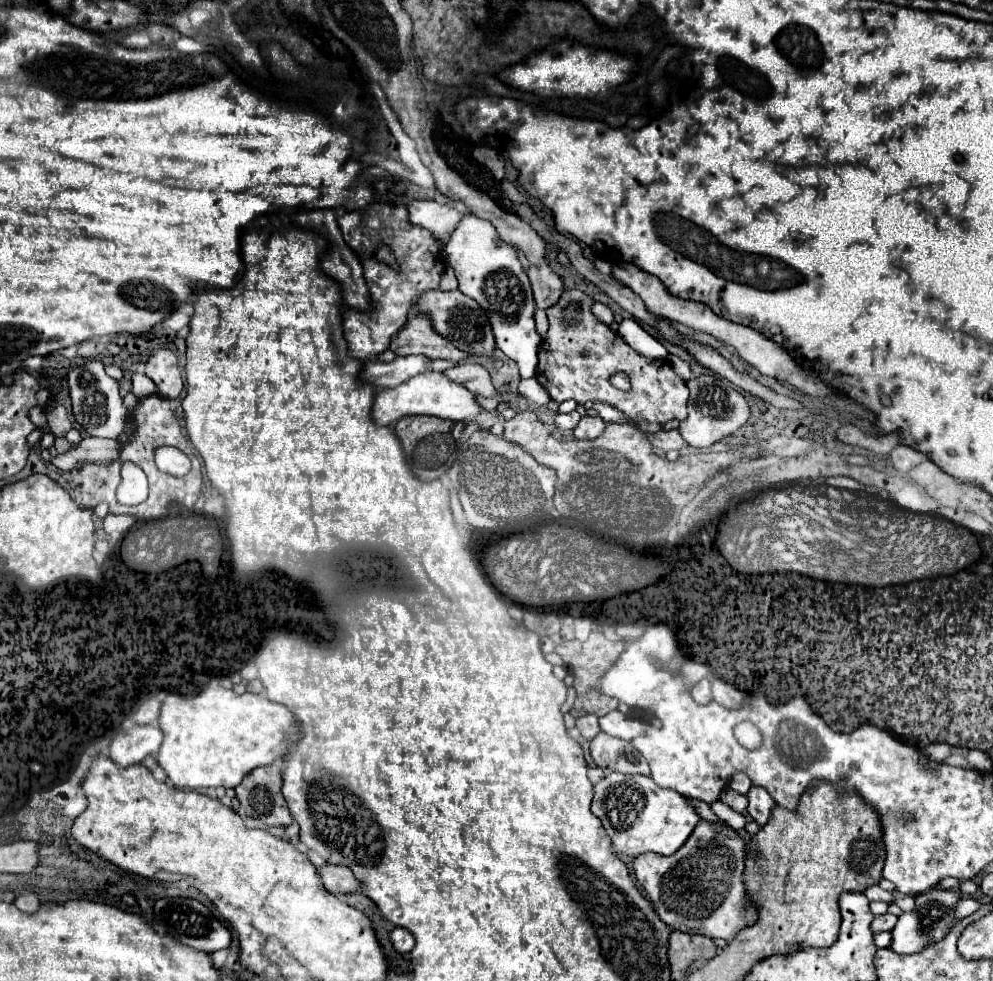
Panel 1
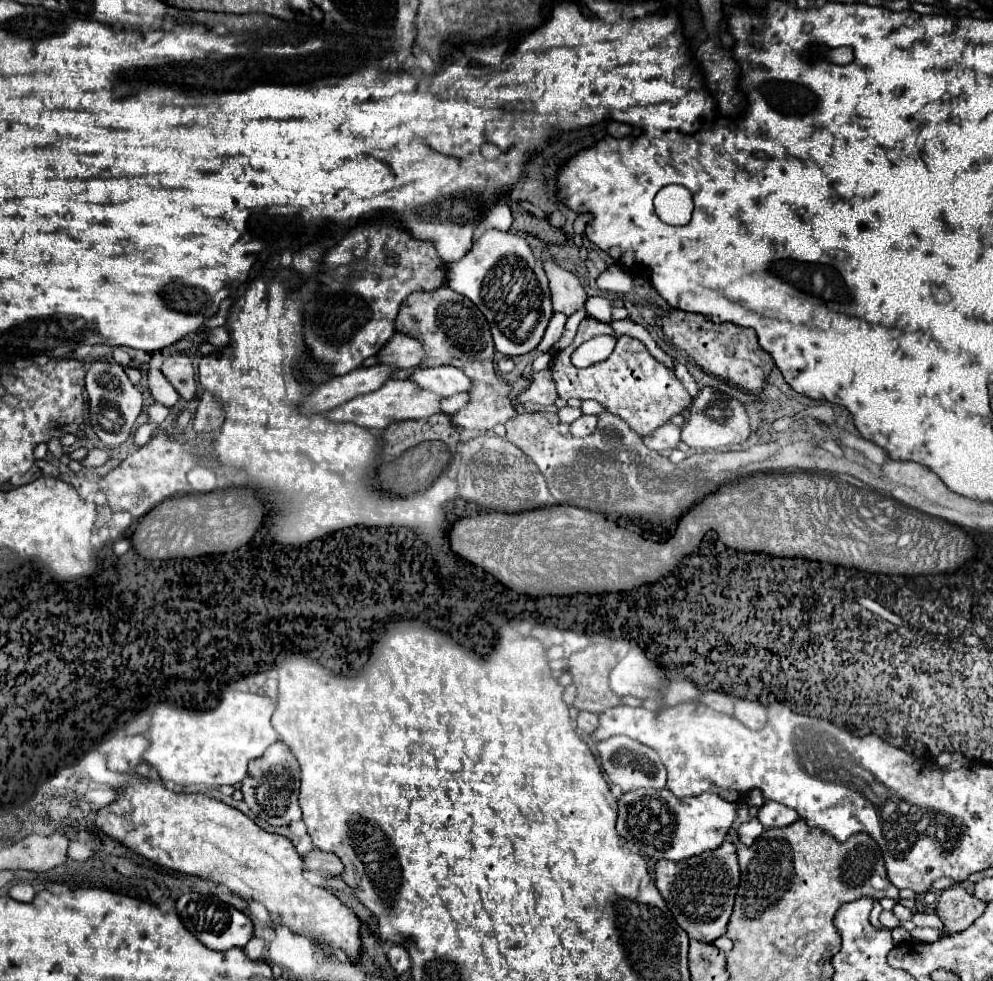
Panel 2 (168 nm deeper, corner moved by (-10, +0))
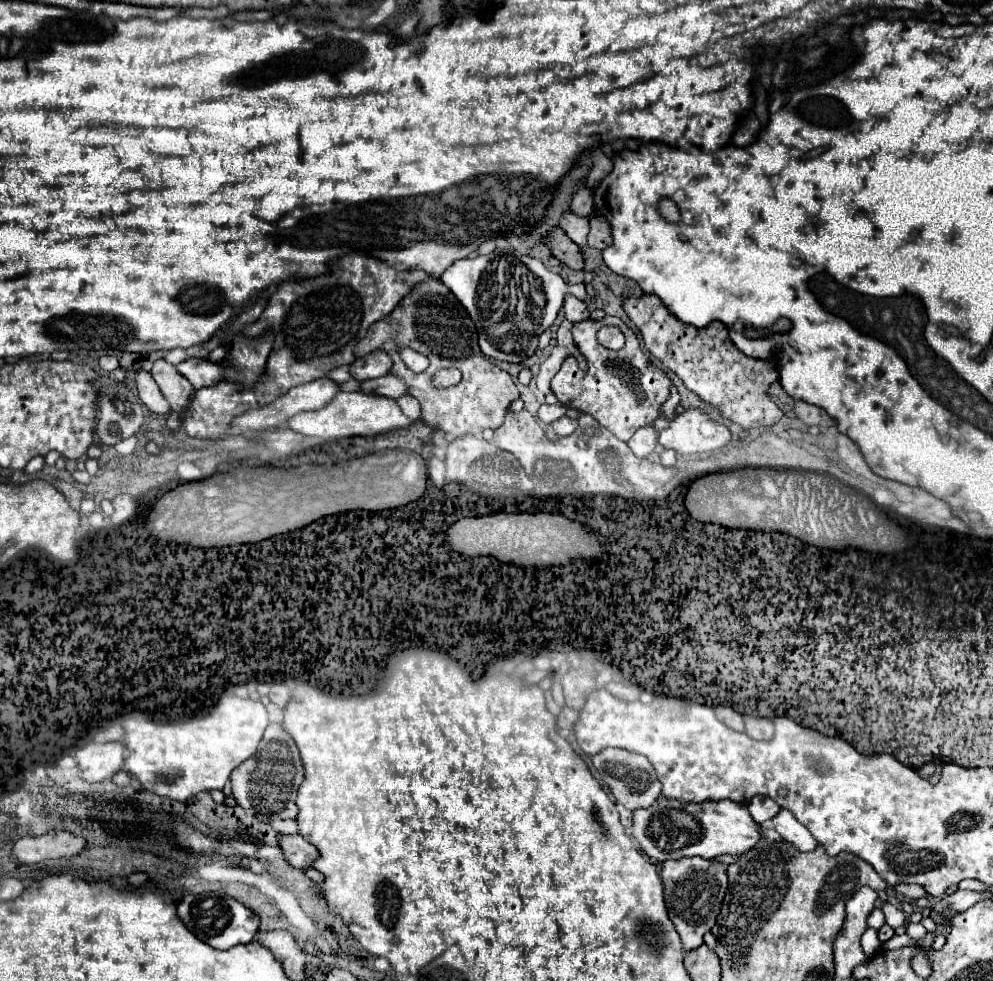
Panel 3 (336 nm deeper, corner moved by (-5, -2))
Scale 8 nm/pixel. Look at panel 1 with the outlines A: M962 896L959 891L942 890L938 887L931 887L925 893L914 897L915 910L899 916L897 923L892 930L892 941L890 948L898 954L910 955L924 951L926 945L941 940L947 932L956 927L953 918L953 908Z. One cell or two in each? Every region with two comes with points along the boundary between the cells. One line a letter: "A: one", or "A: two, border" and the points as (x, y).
A: one

